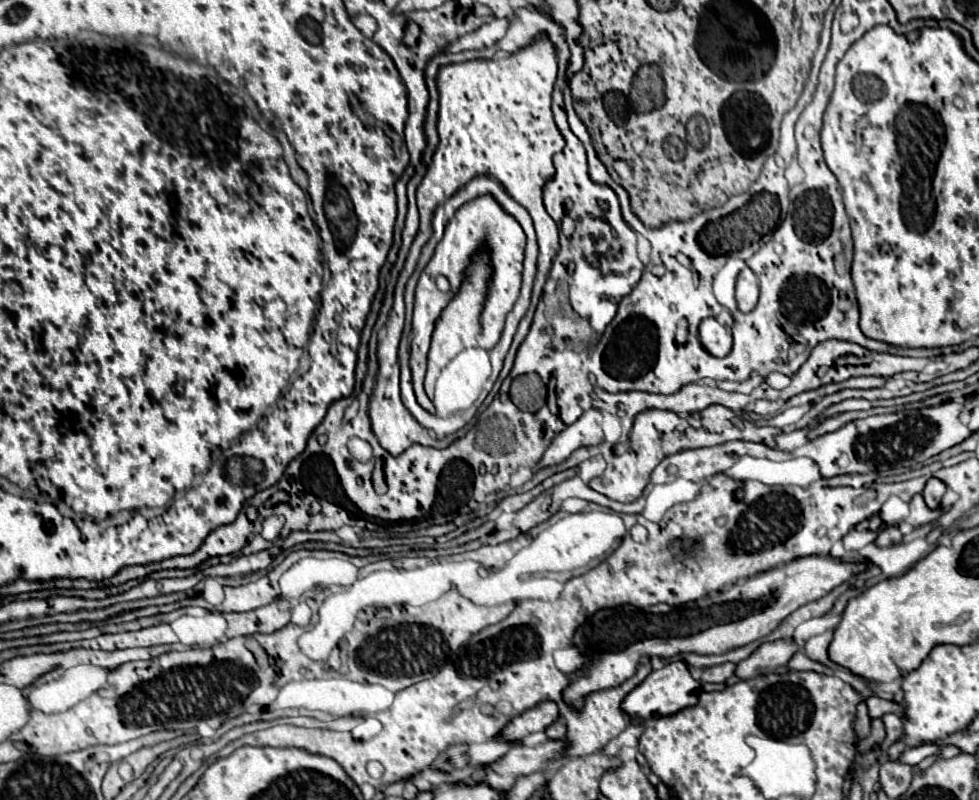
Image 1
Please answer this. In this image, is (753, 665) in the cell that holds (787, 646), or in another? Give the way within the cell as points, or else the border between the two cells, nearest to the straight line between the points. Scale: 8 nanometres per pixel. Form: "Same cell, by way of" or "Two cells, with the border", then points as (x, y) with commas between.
Same cell, by way of (767, 655)

